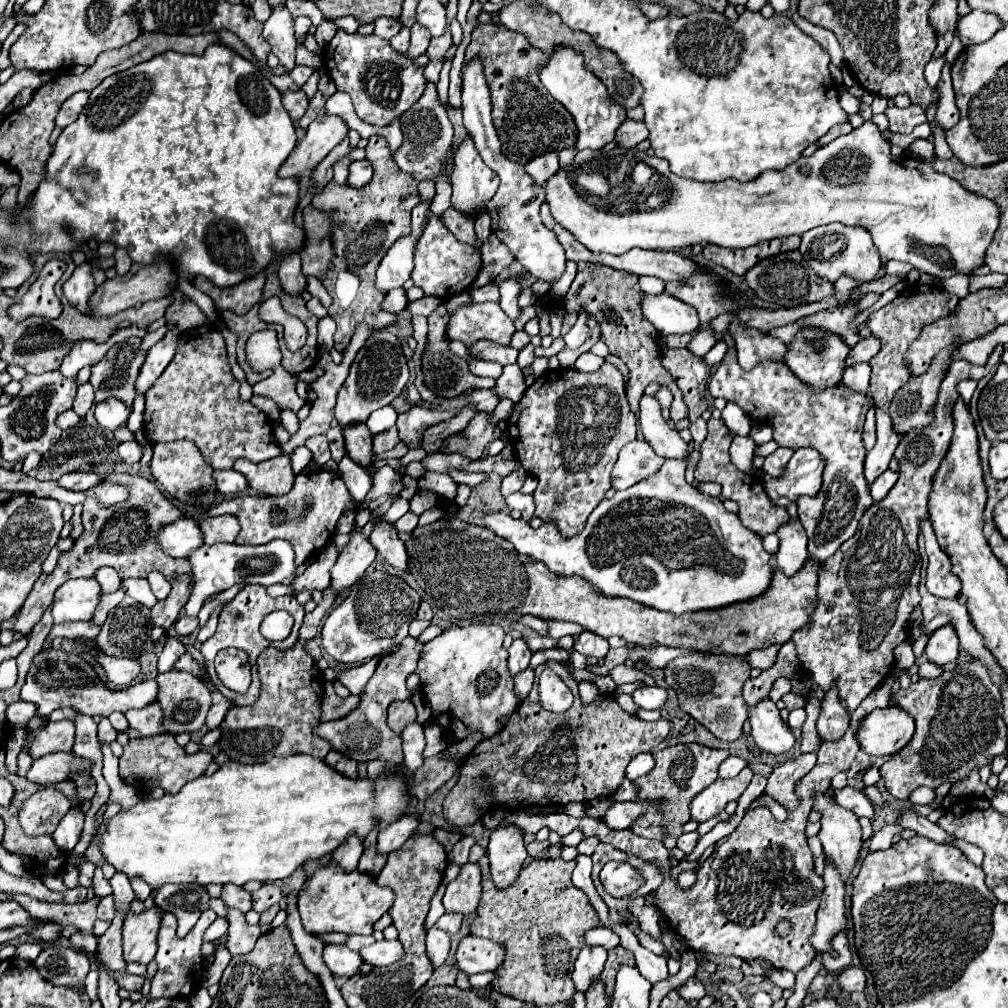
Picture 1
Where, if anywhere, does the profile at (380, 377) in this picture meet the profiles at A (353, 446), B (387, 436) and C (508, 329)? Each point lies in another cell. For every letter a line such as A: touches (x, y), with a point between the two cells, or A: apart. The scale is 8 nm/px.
A: touches (354, 424)
B: apart
C: apart

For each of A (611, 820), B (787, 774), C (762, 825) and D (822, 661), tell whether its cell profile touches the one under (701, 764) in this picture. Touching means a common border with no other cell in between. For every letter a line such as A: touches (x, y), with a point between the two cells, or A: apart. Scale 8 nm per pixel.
A: touches (643, 812)
B: apart
C: touches (644, 837)
D: apart

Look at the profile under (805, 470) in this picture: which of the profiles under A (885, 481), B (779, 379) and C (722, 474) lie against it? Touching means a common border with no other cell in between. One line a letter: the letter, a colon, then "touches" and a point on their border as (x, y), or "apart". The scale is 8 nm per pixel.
A: apart
B: touches (822, 473)
C: touches (763, 487)

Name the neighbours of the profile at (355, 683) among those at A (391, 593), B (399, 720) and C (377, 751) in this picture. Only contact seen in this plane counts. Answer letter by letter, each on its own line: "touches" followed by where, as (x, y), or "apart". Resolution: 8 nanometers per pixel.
A: touches (370, 658)
B: apart
C: touches (371, 676)

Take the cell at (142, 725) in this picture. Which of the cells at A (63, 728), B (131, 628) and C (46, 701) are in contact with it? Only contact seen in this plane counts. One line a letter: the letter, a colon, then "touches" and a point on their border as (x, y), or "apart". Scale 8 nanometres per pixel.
A: apart
B: apart
C: touches (140, 707)

